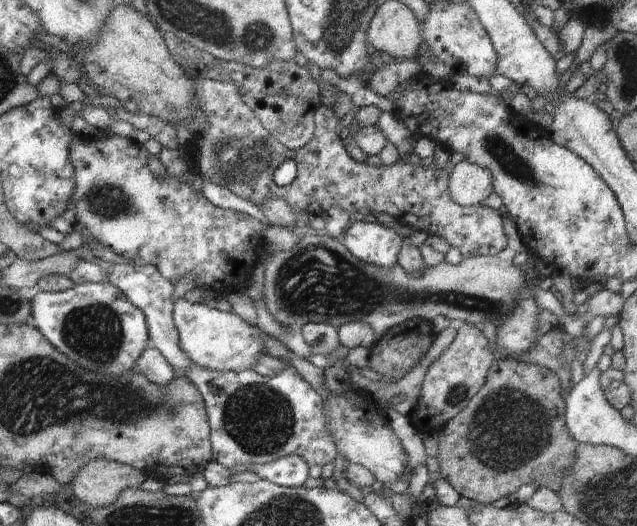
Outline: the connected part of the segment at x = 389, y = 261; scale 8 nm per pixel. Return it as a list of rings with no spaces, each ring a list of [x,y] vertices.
[[[350,222],[342,238],[343,245],[362,262],[378,268],[392,268],[404,238],[380,222]]]

